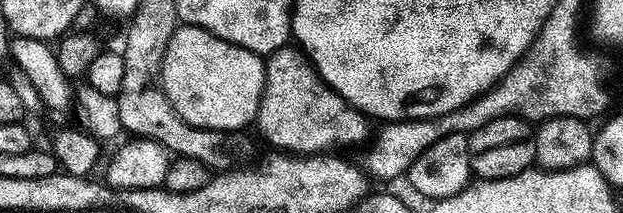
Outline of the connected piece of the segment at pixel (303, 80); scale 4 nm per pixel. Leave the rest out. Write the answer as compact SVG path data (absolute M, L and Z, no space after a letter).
M289 44L278 48L273 54L267 55L264 64L264 98L260 101L260 110L256 114L256 120L254 123L255 129L260 129L260 134L269 142L272 146L277 146L277 151L285 154L291 154L293 156L313 156L320 155L325 152L335 151L335 146L356 146L359 142L364 142L368 138L368 125L370 125L369 119L362 113L361 110L356 110L348 104L348 101L341 96L338 92L334 92L323 80L320 78L320 74L316 71L315 66L308 58L308 55L303 50L297 48L295 45Z

